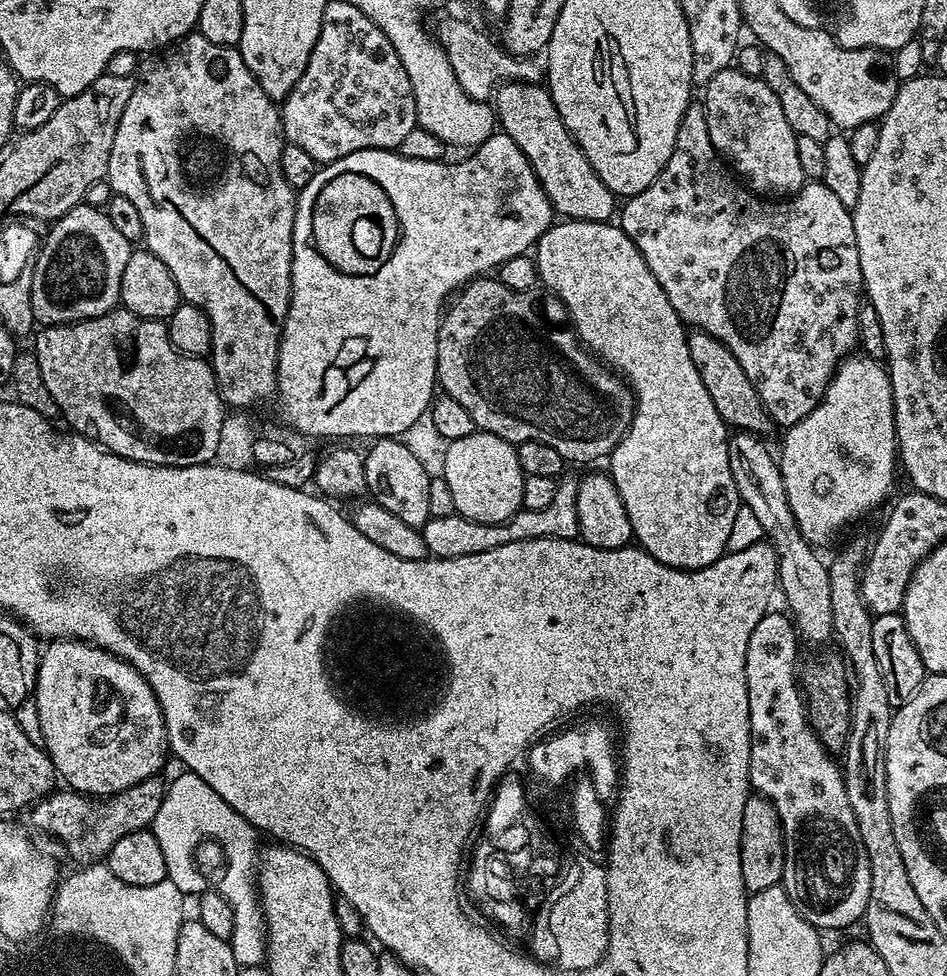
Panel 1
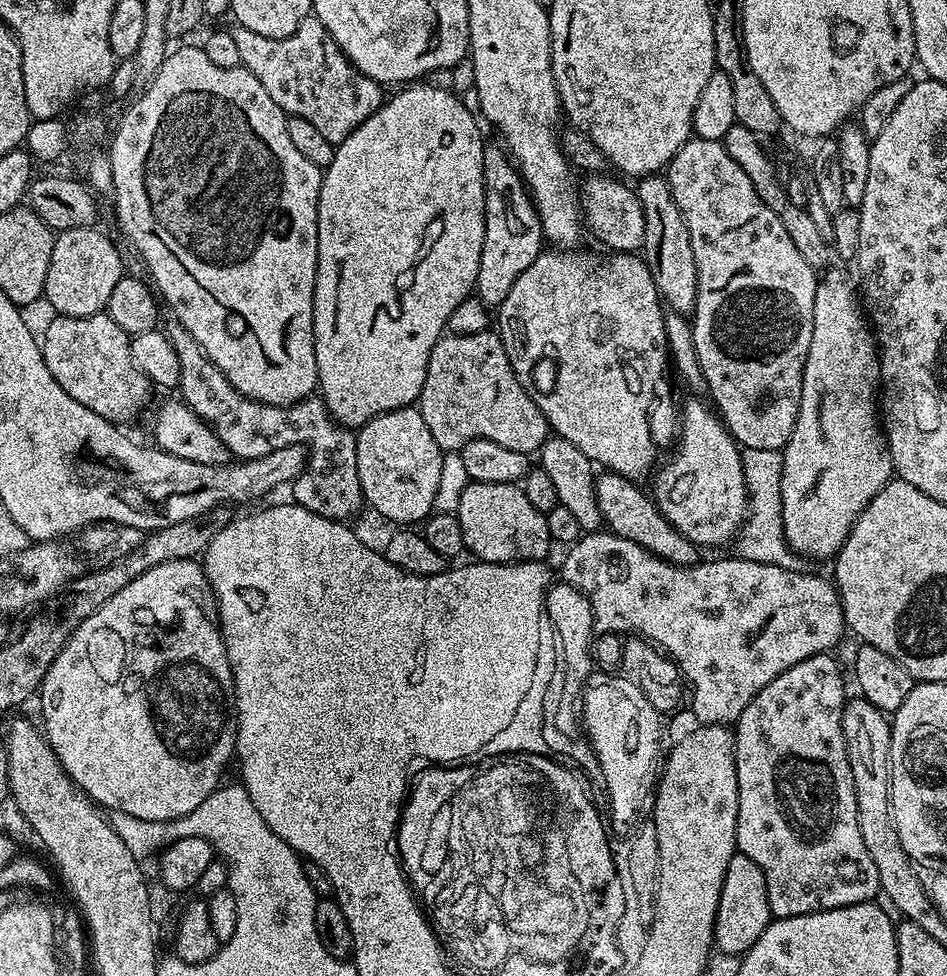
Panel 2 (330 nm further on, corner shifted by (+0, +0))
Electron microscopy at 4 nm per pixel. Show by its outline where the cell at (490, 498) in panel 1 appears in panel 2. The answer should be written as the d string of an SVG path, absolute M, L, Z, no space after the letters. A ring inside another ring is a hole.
M471 481L462 492L461 502L458 504L455 516L462 526L462 538L464 547L470 553L473 552L477 561L486 564L519 564L522 560L545 559L544 555L554 548L550 538L550 530L546 526L546 515L534 510L530 506L530 498L526 498L523 487L502 482L478 482Z

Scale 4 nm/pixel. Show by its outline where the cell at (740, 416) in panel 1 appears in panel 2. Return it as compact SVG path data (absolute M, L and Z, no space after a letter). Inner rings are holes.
M663 175L643 177L634 189L645 215L642 259L648 265L656 288L660 291L661 301L673 312L691 314L696 311L698 266L694 262L694 246L690 246L690 230L686 230L686 218L682 218L682 210L678 210L678 202L674 202L674 194L670 194L670 186Z

